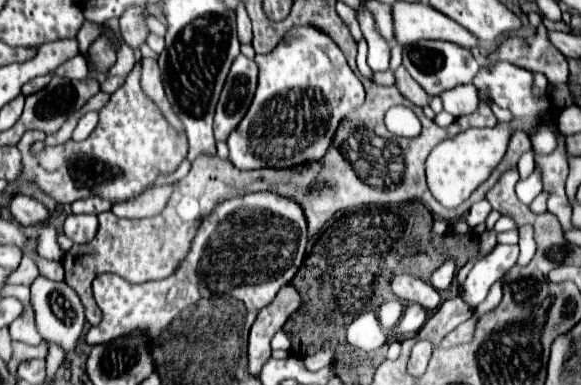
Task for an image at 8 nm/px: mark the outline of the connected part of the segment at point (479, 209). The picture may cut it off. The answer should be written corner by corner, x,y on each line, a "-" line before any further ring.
479,200
479,202
475,202
475,204
471,206
469,214
465,216
465,222
467,222
471,228
475,228
477,224
485,222
485,218
487,218
487,214
489,214
489,212
491,212
489,202
487,202
487,200

